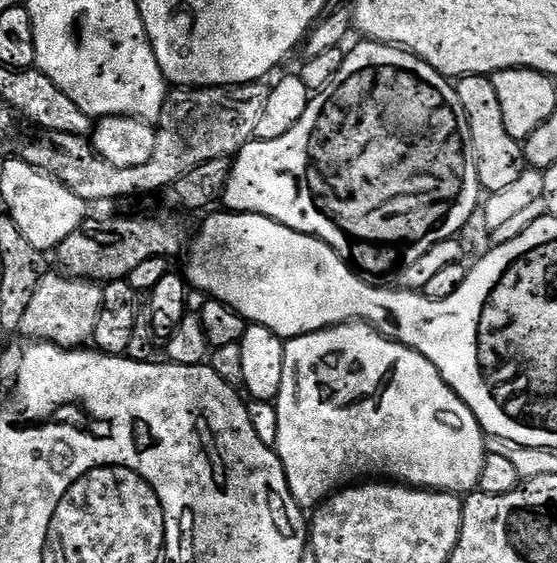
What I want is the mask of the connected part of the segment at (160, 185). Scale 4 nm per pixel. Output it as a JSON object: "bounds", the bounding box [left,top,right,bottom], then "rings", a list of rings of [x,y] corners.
{"bounds":[20,82,270,205],"rings":[[[265,82],[241,83],[231,87],[184,87],[169,92],[156,120],[158,136],[156,149],[144,165],[121,167],[104,161],[85,135],[47,131],[39,134],[35,143],[26,143],[20,158],[38,171],[43,171],[63,183],[87,205],[101,199],[124,199],[134,193],[146,195],[152,191],[165,192],[192,169],[208,165],[208,161],[230,159],[254,139],[256,124],[264,114],[270,87]]]}

